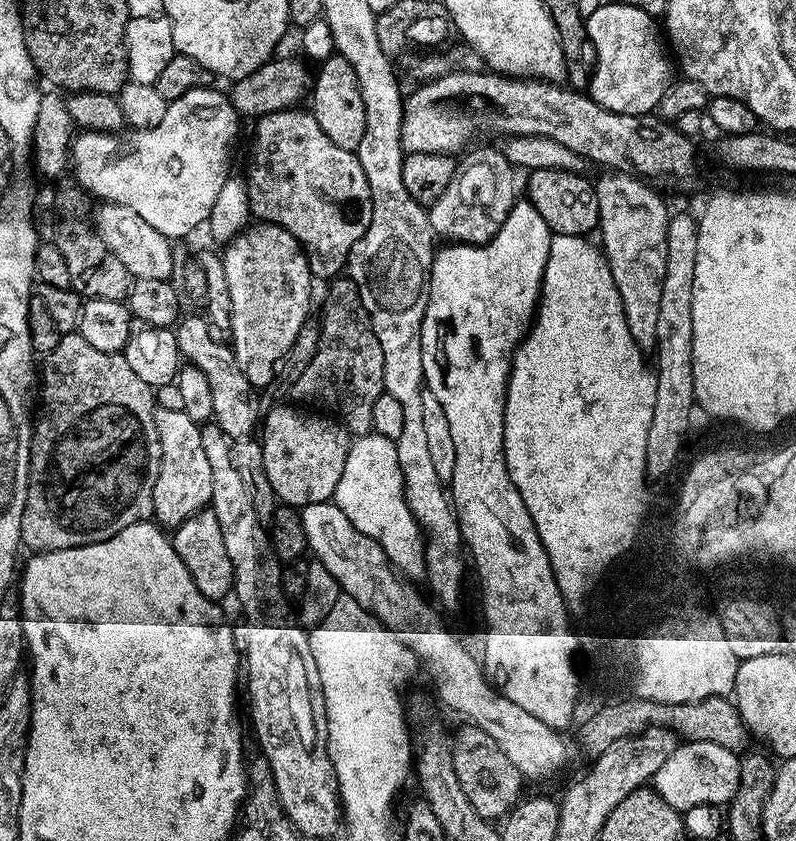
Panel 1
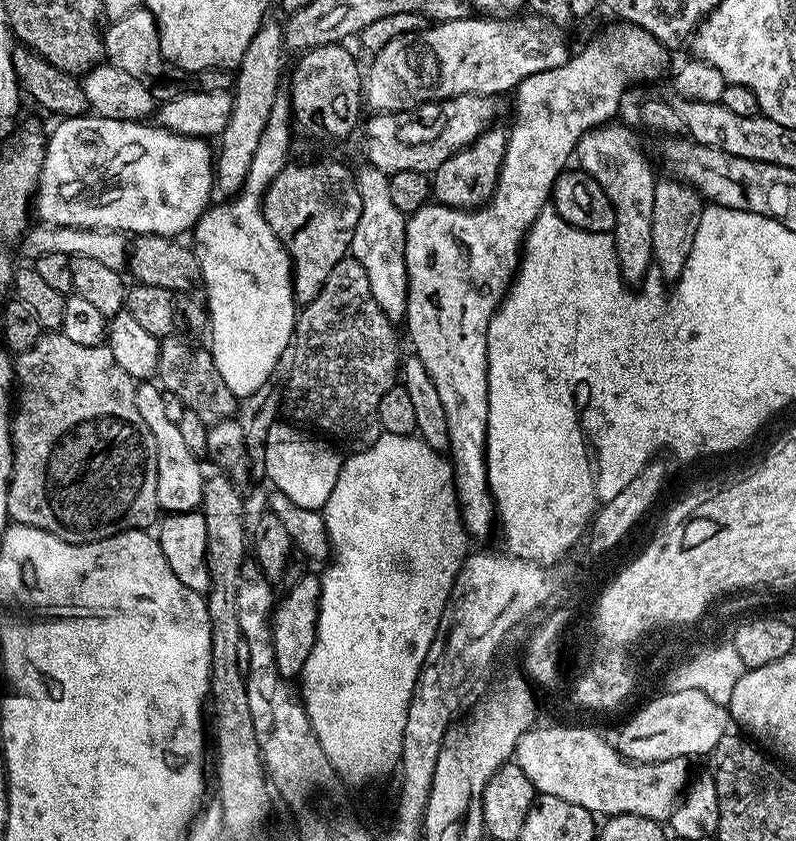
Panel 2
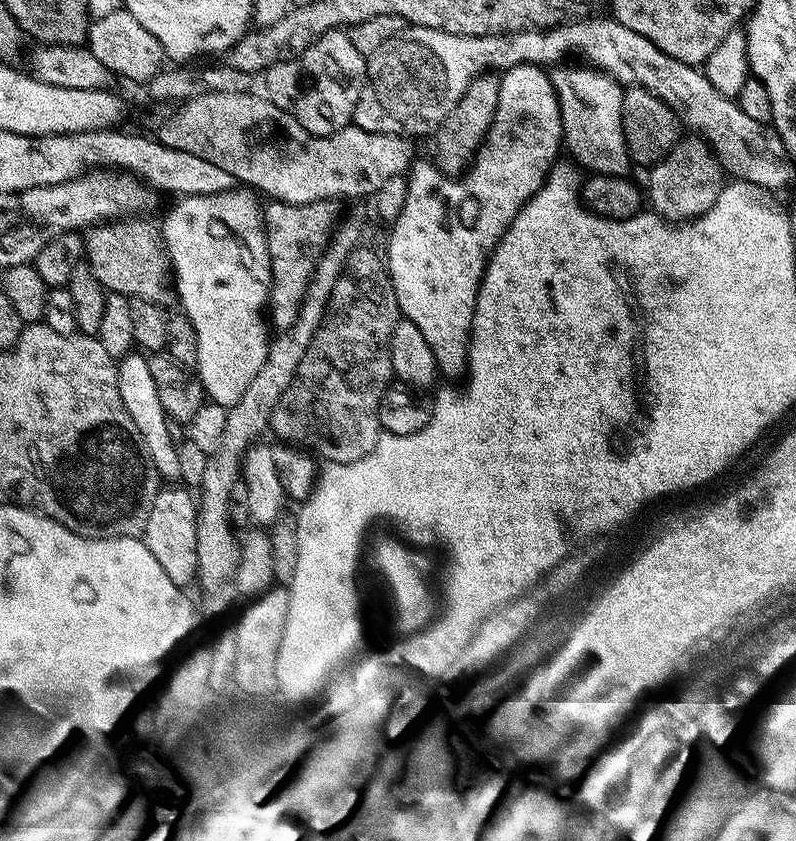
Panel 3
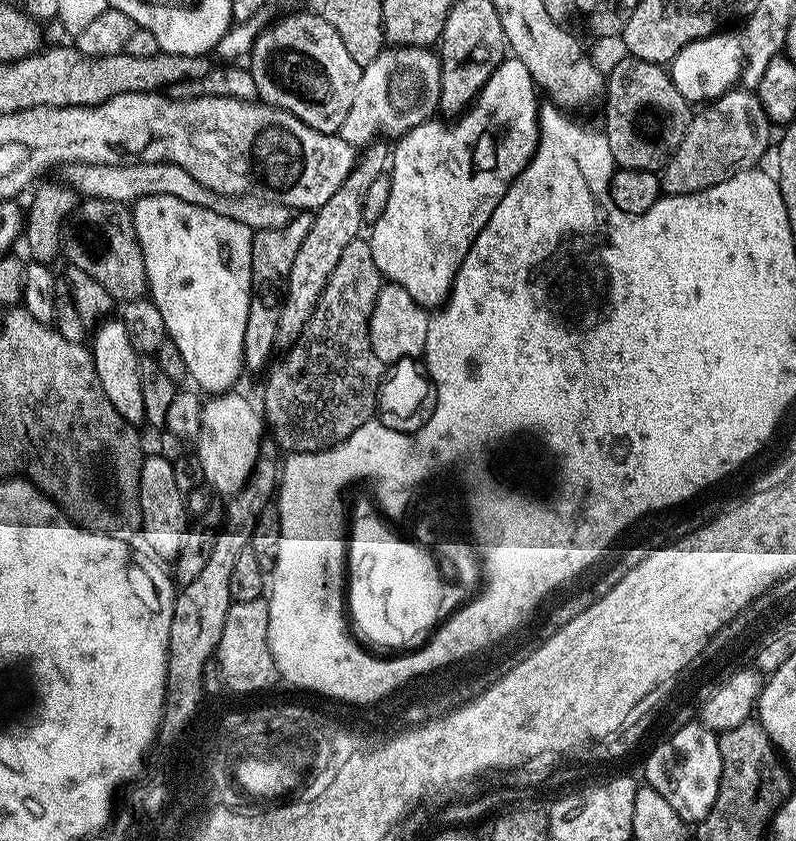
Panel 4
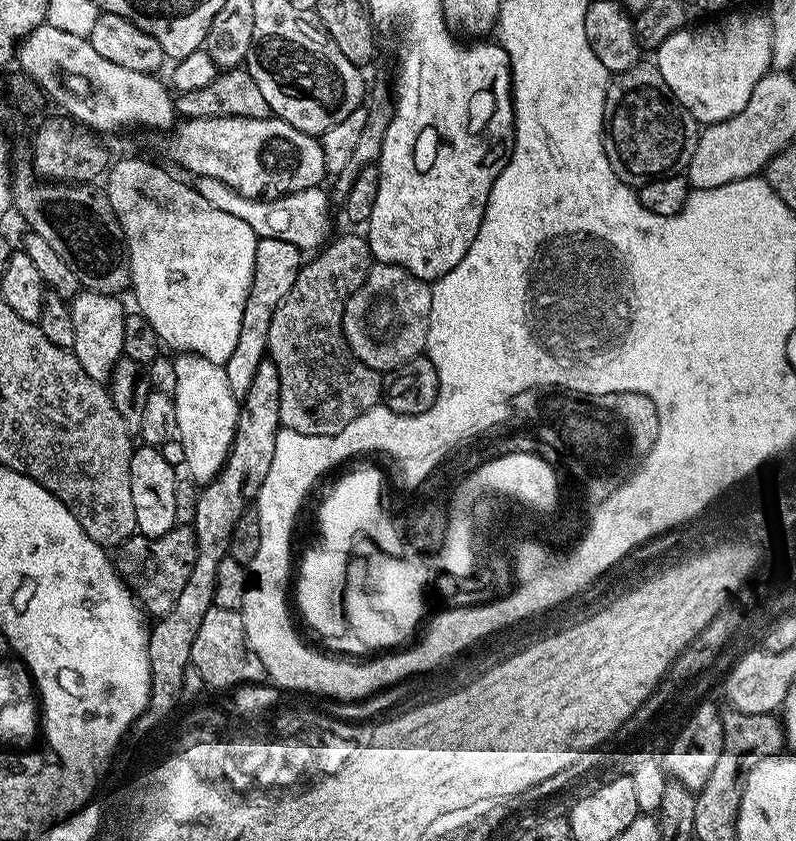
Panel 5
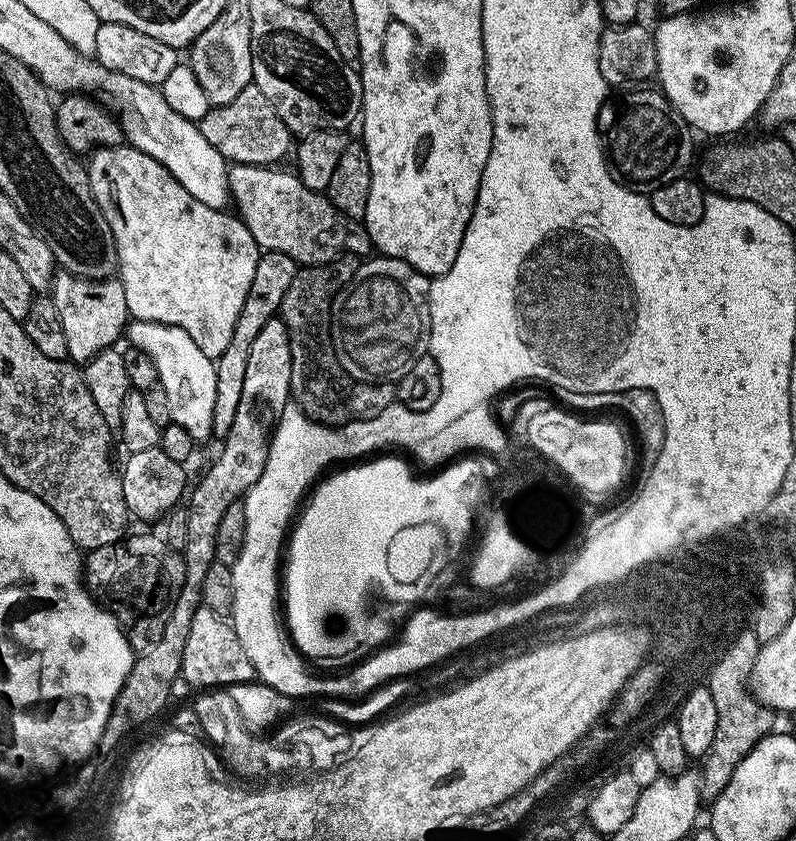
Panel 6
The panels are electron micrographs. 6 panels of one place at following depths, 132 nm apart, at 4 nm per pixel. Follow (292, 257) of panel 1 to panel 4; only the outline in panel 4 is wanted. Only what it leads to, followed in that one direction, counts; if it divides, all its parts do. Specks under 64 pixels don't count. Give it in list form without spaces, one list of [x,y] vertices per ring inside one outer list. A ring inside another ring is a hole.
[[[166,194],[143,196],[131,209],[134,230],[146,262],[147,295],[162,313],[168,340],[182,354],[189,377],[196,379],[197,389],[205,388],[208,394],[229,391],[240,372],[245,371],[242,342],[246,338],[246,318],[252,297],[252,229],[234,222],[234,218],[222,218],[222,214],[214,214],[214,210]]]

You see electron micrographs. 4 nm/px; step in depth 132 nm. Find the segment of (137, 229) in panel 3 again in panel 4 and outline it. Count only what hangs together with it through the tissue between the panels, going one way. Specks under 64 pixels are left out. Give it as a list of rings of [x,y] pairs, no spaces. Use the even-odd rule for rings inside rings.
[[[81,199],[64,222],[62,252],[65,257],[68,255],[67,263],[71,267],[86,270],[94,282],[99,282],[111,294],[113,301],[138,300],[147,293],[146,262],[134,230],[132,209],[127,204]]]

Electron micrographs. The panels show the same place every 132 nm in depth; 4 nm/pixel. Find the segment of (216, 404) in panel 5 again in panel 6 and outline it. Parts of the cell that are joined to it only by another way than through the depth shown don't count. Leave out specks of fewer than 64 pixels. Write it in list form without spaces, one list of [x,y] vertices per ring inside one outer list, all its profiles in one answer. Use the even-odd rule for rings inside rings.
[[[132,320],[126,328],[127,343],[154,358],[158,366],[160,385],[165,388],[167,401],[170,402],[172,423],[182,426],[190,434],[193,442],[209,439],[214,426],[214,398],[218,394],[218,378],[213,357],[198,350],[198,342],[173,324],[159,324],[145,320]]]

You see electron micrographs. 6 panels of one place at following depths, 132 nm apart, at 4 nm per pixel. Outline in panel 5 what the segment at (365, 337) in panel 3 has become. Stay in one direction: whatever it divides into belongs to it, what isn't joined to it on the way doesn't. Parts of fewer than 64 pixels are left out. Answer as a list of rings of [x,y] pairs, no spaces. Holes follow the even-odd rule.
[[[363,235],[340,236],[329,239],[323,249],[311,257],[312,260],[303,265],[294,278],[294,286],[290,286],[290,294],[274,310],[274,318],[270,322],[270,338],[268,339],[268,356],[278,370],[278,379],[281,382],[281,396],[278,402],[278,414],[281,425],[298,434],[311,436],[333,436],[354,418],[358,418],[366,410],[377,407],[382,400],[381,373],[372,368],[365,369],[359,360],[348,349],[339,323],[327,324],[332,316],[332,306],[339,305],[351,296],[352,291],[364,281],[369,268],[374,261],[372,252],[368,248],[368,241]]]

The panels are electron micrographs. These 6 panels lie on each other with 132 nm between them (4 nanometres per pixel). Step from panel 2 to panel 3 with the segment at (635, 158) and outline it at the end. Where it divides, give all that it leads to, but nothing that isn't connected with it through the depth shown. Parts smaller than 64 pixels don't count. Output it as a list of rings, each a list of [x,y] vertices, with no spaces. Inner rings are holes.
[[[553,67],[550,75],[564,126],[563,143],[567,151],[568,148],[572,151],[571,159],[585,169],[592,168],[588,170],[601,176],[628,176],[628,167],[633,167],[634,157],[628,147],[622,122],[625,89],[614,78],[610,78],[608,73],[598,68],[564,67]]]

